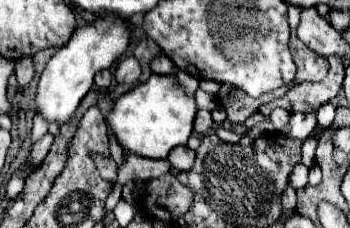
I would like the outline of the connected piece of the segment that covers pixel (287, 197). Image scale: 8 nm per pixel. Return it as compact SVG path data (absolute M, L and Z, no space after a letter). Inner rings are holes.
M288 186L282 194L282 210L284 212L294 212L296 210L296 192L292 186Z

